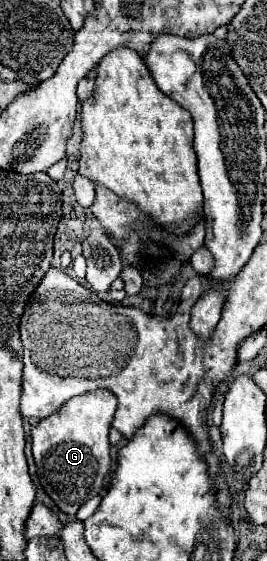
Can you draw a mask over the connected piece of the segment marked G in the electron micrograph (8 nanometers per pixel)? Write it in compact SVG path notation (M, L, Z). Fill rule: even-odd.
M96 389L72 397L56 413L40 419L40 423L32 427L32 455L40 485L62 513L76 515L86 501L100 493L112 465L108 431L114 413L116 397L112 397L108 389Z

